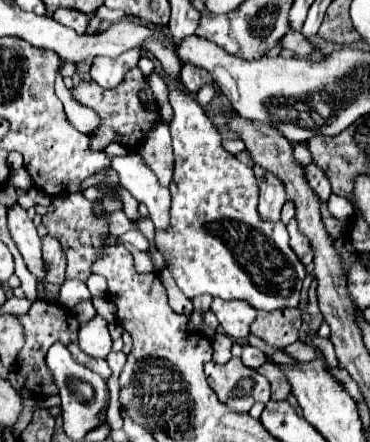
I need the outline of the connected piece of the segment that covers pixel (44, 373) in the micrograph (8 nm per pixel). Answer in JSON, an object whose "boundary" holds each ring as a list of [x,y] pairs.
{"boundary":[[[36,299],[36,301],[32,303],[30,311],[24,313],[24,315],[20,315],[18,321],[20,321],[22,329],[24,329],[24,339],[26,339],[26,341],[24,341],[24,347],[20,349],[20,353],[18,353],[18,357],[16,357],[16,365],[18,365],[18,371],[20,371],[20,373],[24,375],[24,379],[26,379],[26,389],[30,389],[34,397],[52,397],[52,395],[58,393],[58,391],[56,391],[56,385],[52,383],[52,375],[48,375],[48,367],[46,367],[46,363],[44,363],[46,351],[48,351],[56,341],[62,341],[62,343],[70,349],[72,357],[74,357],[78,363],[84,363],[88,369],[100,373],[100,375],[106,377],[106,379],[112,375],[112,371],[110,371],[110,367],[108,367],[108,363],[106,363],[104,359],[94,359],[94,357],[86,355],[86,353],[78,347],[78,329],[80,329],[80,323],[76,321],[74,313],[72,313],[70,309],[66,309],[64,305],[60,307],[56,301]]]}

